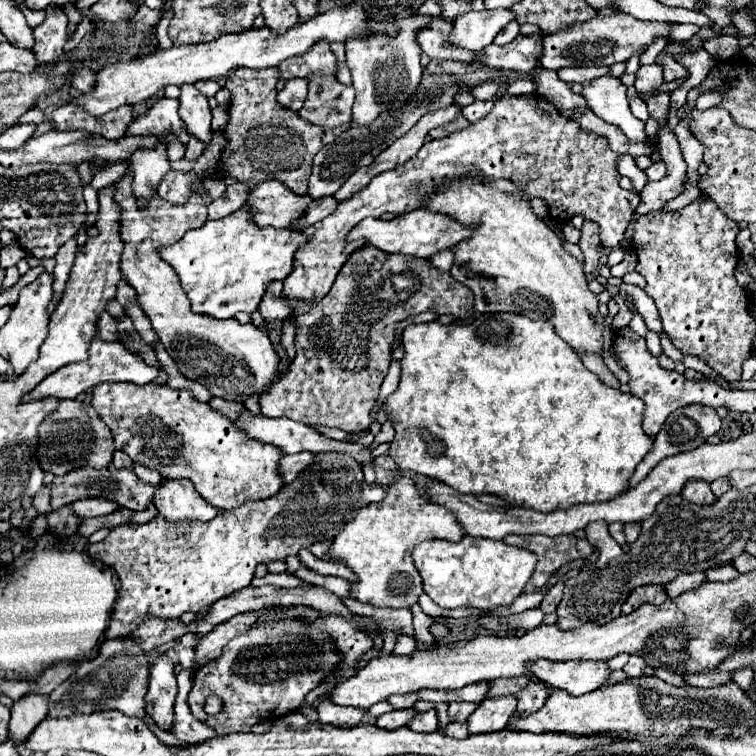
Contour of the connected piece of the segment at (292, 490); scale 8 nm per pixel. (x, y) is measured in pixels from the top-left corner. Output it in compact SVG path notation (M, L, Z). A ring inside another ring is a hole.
M316 454L316 464L306 468L292 484L286 484L278 496L260 502L246 502L230 512L218 512L214 520L204 524L176 526L162 520L162 516L148 524L120 524L102 542L90 544L88 554L92 560L102 562L118 572L120 590L112 618L118 618L126 624L144 614L180 618L184 612L204 612L216 600L250 586L258 564L284 560L290 554L296 556L302 548L310 548L314 542L332 540L354 518L358 508L384 500L384 494L386 488L380 484L368 484L364 480L362 466L350 454Z

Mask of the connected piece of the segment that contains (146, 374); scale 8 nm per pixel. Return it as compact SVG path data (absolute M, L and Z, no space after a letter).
M98 336L92 340L92 346L88 350L88 360L84 362L74 362L68 366L58 368L54 374L44 378L28 396L26 400L36 400L36 398L46 398L46 396L56 396L56 398L76 398L80 392L86 392L94 388L96 384L102 382L134 382L138 386L152 382L158 376L160 368L148 366L138 354L130 352L124 344L120 342L104 342Z

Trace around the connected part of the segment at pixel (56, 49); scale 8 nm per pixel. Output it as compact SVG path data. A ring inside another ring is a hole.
M48 6L46 20L34 28L34 54L40 64L56 62L64 54L64 44L68 40L68 18L62 6Z

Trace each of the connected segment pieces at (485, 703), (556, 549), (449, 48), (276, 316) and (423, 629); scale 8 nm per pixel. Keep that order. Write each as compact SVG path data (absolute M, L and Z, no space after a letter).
M516 696L486 698L468 716L468 732L480 734L480 732L504 730L514 712L516 712Z
M510 534L504 538L504 542L510 546L526 548L538 556L538 564L532 574L532 580L526 586L526 592L532 592L532 590L544 586L548 582L550 574L556 572L560 566L564 566L576 558L584 558L584 556L592 554L592 546L588 544L588 540L580 540L574 534L554 536L554 538Z
M440 16L432 18L430 26L418 30L418 44L424 54L436 60L460 60L460 62L474 62L476 52L458 48L454 44L446 44L448 36L452 32L452 24Z
M272 282L268 288L266 288L266 294L260 302L260 308L258 312L262 314L262 318L266 322L284 322L286 318L290 318L290 302L284 298L282 294L282 282Z
M414 604L414 606L410 608L410 611L412 613L414 626L414 638L416 638L418 642L426 644L426 646L432 646L432 644L436 642L436 640L434 640L434 636L430 634L429 630L433 622L433 618L425 614L418 604Z

